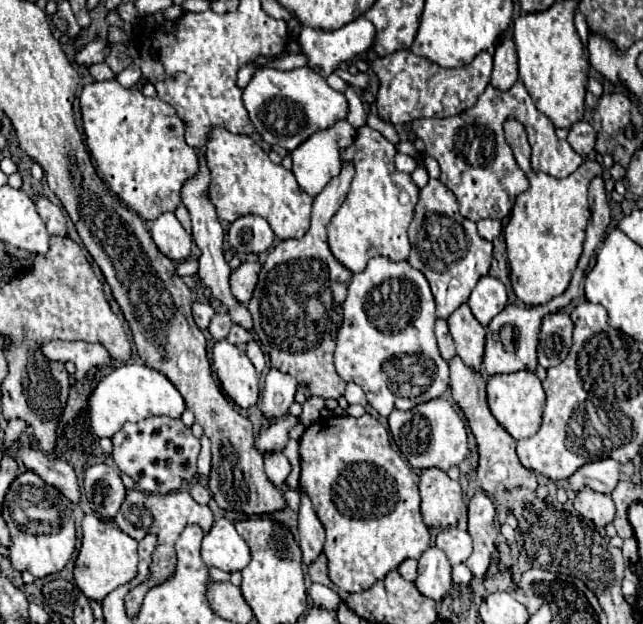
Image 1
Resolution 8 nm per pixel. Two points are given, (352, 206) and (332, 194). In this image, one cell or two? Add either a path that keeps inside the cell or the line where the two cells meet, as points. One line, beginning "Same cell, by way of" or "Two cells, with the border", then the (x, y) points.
Two cells, with the border (342, 164), (350, 163), (354, 167), (354, 177), (345, 201), (343, 201), (337, 213), (333, 215), (328, 226), (327, 243), (331, 253), (338, 259)

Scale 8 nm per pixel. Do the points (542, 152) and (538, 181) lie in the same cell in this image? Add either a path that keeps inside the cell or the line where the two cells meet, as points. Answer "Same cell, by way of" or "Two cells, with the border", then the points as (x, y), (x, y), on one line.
Two cells, with the border (525, 131), (530, 143), (530, 164), (532, 168), (535, 171), (545, 172), (547, 175), (557, 179), (567, 177)

